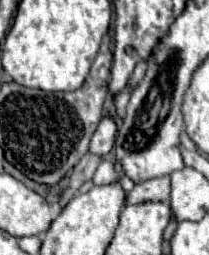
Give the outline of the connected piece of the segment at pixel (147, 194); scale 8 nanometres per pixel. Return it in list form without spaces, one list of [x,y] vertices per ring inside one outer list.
[[[154,177],[142,183],[136,183],[128,193],[128,203],[144,203],[144,201],[170,201],[170,177]]]

